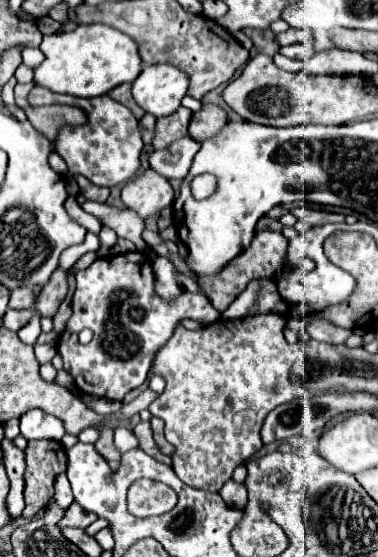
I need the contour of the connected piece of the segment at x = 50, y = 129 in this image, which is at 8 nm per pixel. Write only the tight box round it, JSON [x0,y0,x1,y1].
[25,106,85,142]

